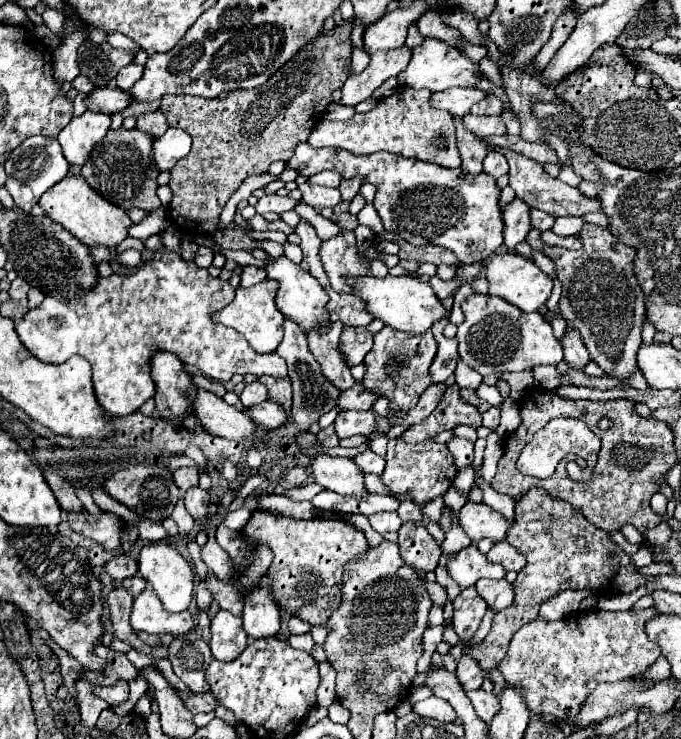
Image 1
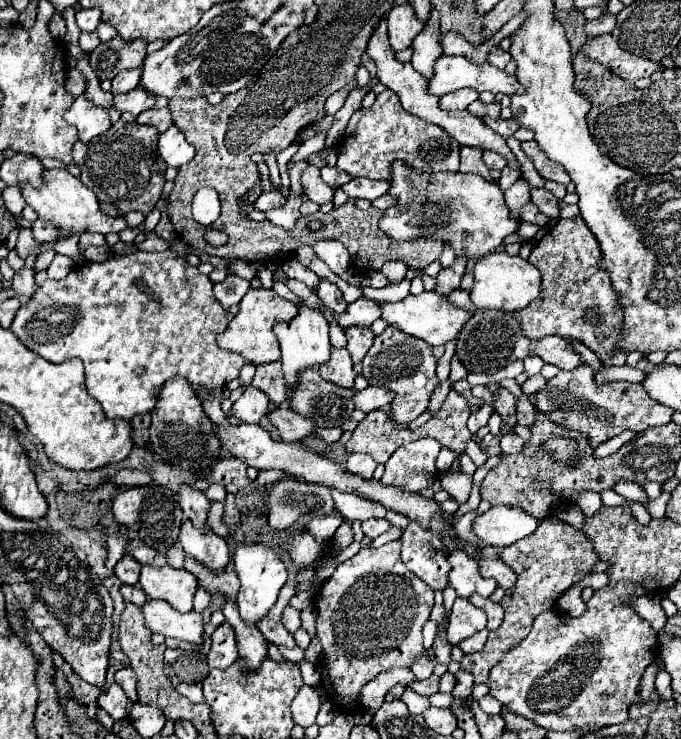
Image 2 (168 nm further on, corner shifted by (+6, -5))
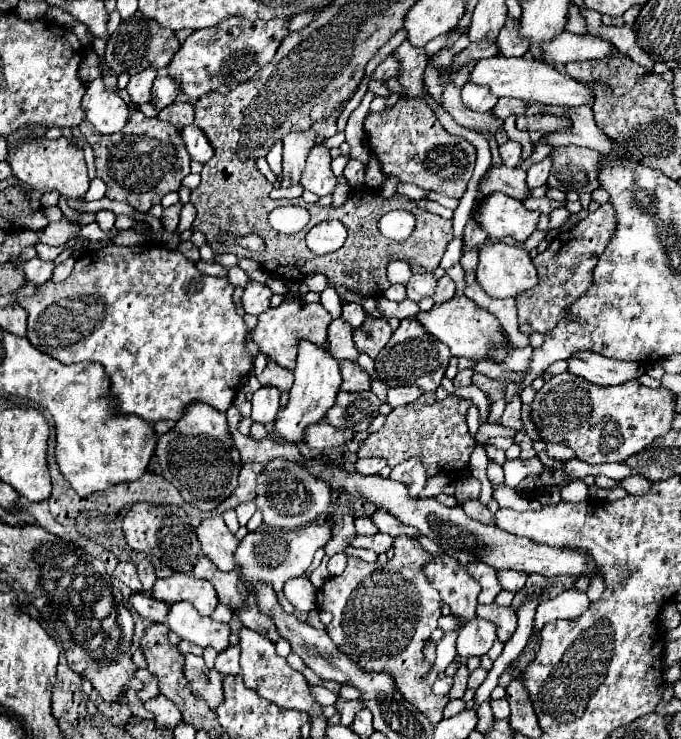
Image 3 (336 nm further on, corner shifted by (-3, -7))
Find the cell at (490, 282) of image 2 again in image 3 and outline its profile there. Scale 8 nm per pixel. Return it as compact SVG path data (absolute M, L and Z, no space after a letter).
M487 243L479 251L479 267L477 267L477 281L489 297L507 299L517 297L533 287L537 287L539 277L533 267L529 253L519 245L505 245L505 243Z

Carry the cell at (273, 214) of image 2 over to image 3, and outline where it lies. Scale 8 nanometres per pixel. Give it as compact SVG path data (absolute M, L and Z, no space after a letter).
M305 131L301 135L285 135L283 139L283 179L289 179L291 185L301 185L303 167L309 151L315 145L315 133Z

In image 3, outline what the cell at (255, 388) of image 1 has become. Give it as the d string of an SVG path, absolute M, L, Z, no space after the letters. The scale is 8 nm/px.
M261 387L251 399L251 419L255 423L273 423L279 411L279 395L275 387Z

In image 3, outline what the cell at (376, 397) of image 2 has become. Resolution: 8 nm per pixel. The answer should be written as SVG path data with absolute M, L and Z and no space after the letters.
M391 387L387 393L387 401L391 407L399 407L399 405L409 405L413 403L421 393L419 387Z

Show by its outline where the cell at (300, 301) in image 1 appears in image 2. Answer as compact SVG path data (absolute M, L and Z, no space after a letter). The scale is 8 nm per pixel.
M302 303L298 305L298 309L300 311L292 321L280 323L280 325L276 323L276 327L274 327L274 333L276 333L278 343L280 343L280 351L282 351L282 359L280 359L282 361L282 371L284 371L284 379L286 379L286 385L288 385L286 405L290 405L292 393L294 393L296 383L298 383L298 375L304 369L318 369L330 357L330 339L328 339L326 317L320 311L312 311Z

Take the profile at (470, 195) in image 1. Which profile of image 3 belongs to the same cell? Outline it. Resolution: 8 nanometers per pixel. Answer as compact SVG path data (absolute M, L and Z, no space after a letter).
M491 193L483 199L477 199L473 219L477 227L487 231L491 241L511 235L517 243L523 243L535 231L539 213L527 211L521 201L509 195Z

